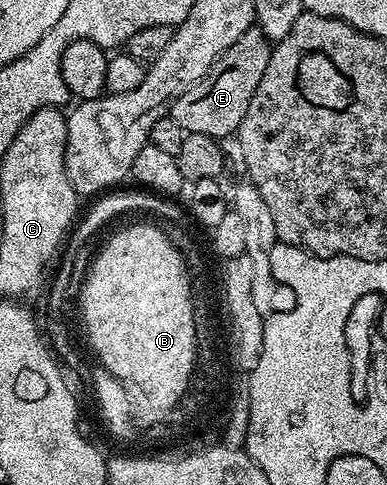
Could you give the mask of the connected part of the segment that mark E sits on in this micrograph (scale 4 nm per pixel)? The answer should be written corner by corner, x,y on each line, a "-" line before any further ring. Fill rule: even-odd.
253,27
226,49
209,67
209,71
185,95
181,95
169,106
169,116
181,127
184,133
200,133
216,139
224,139
236,132
245,119
245,111
249,111
249,103
253,103
253,95
257,91
257,83
261,83
261,75
265,75
265,67
269,67
269,59
273,43
263,30

